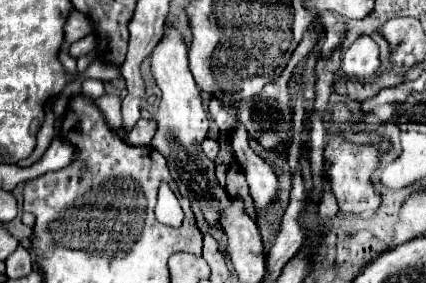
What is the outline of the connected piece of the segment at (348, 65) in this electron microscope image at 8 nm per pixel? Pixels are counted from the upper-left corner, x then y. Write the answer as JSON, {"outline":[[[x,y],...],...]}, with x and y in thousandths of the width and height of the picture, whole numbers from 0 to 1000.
{"outline":[[[852,120],[843,127],[819,177],[805,198],[805,226],[800,226],[800,254],[810,276],[824,283],[862,283],[866,269],[885,269],[894,240],[894,212],[890,212],[890,163],[885,148]]]}

